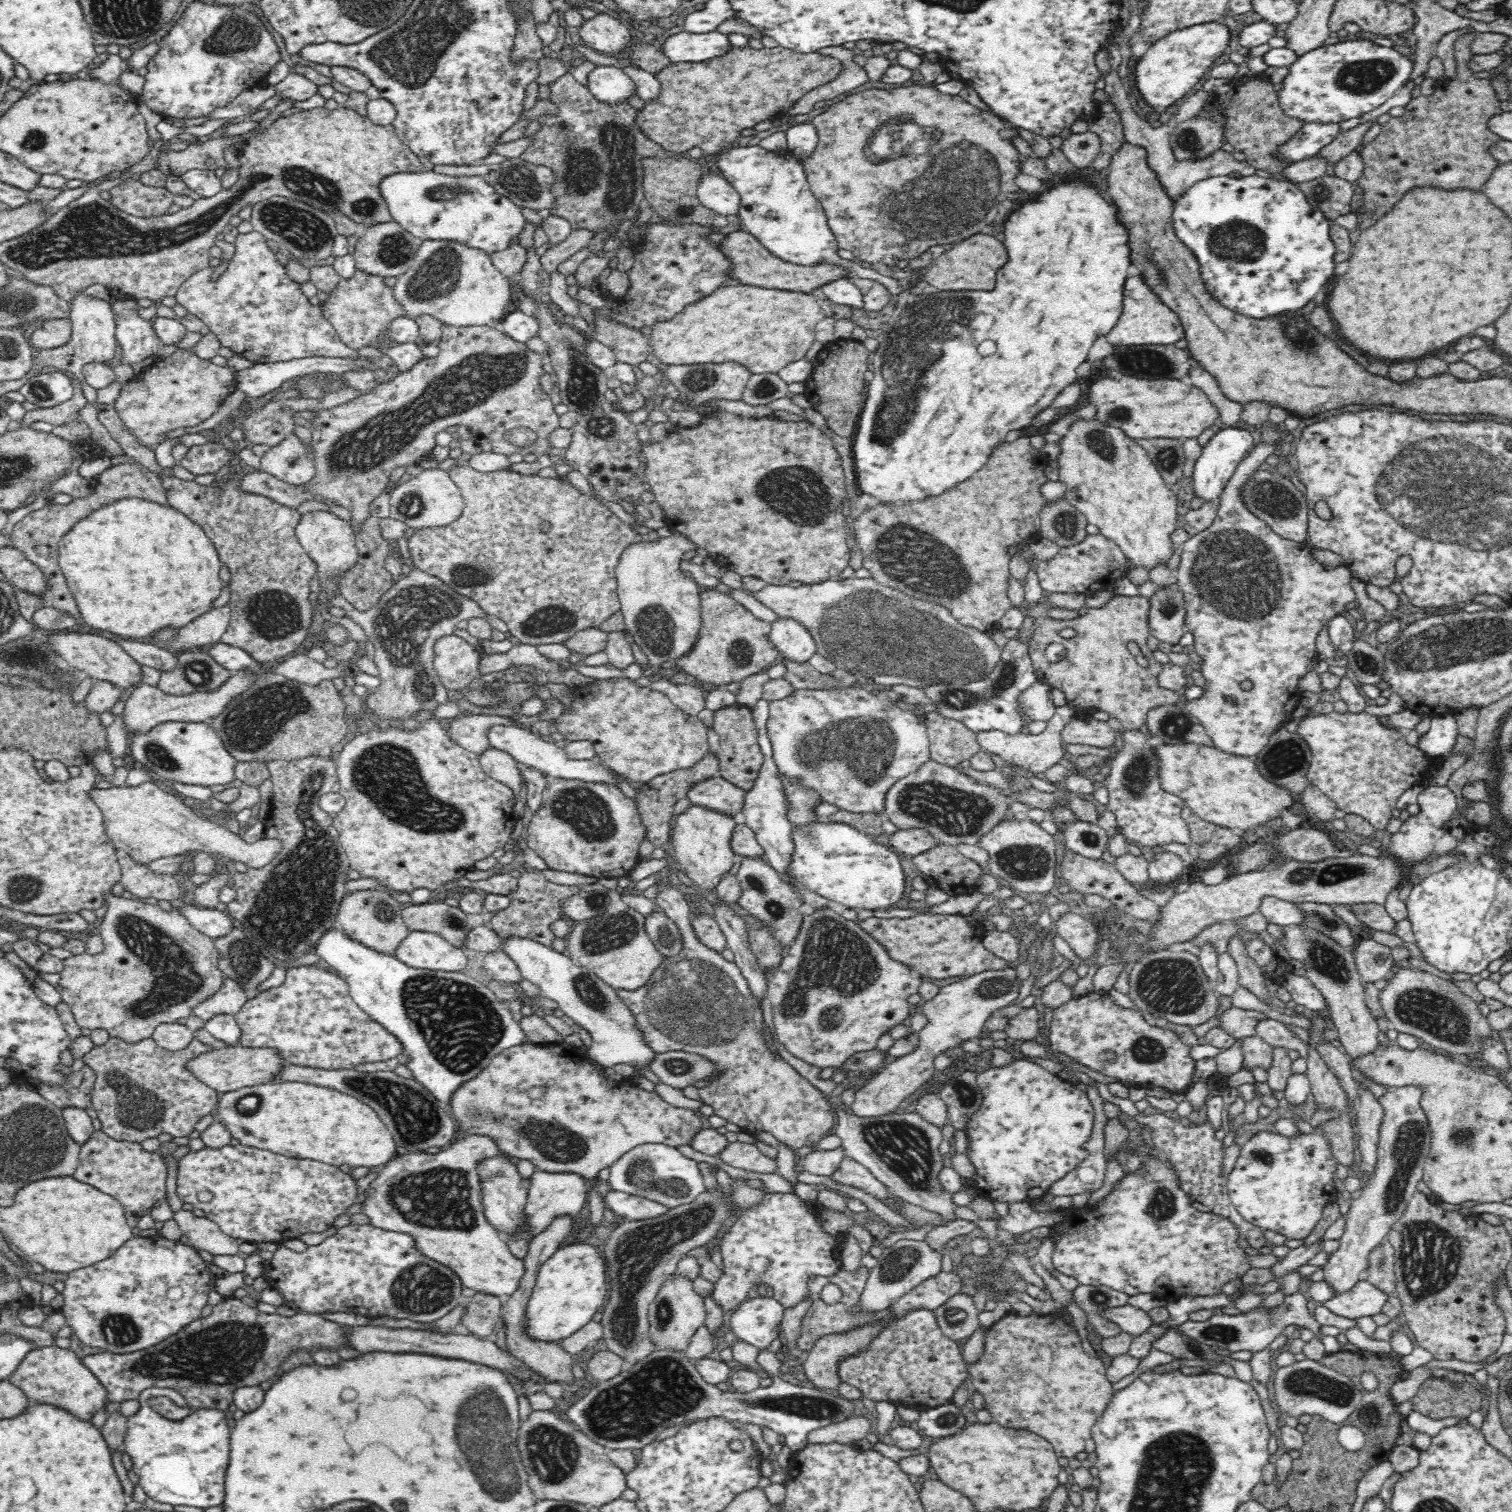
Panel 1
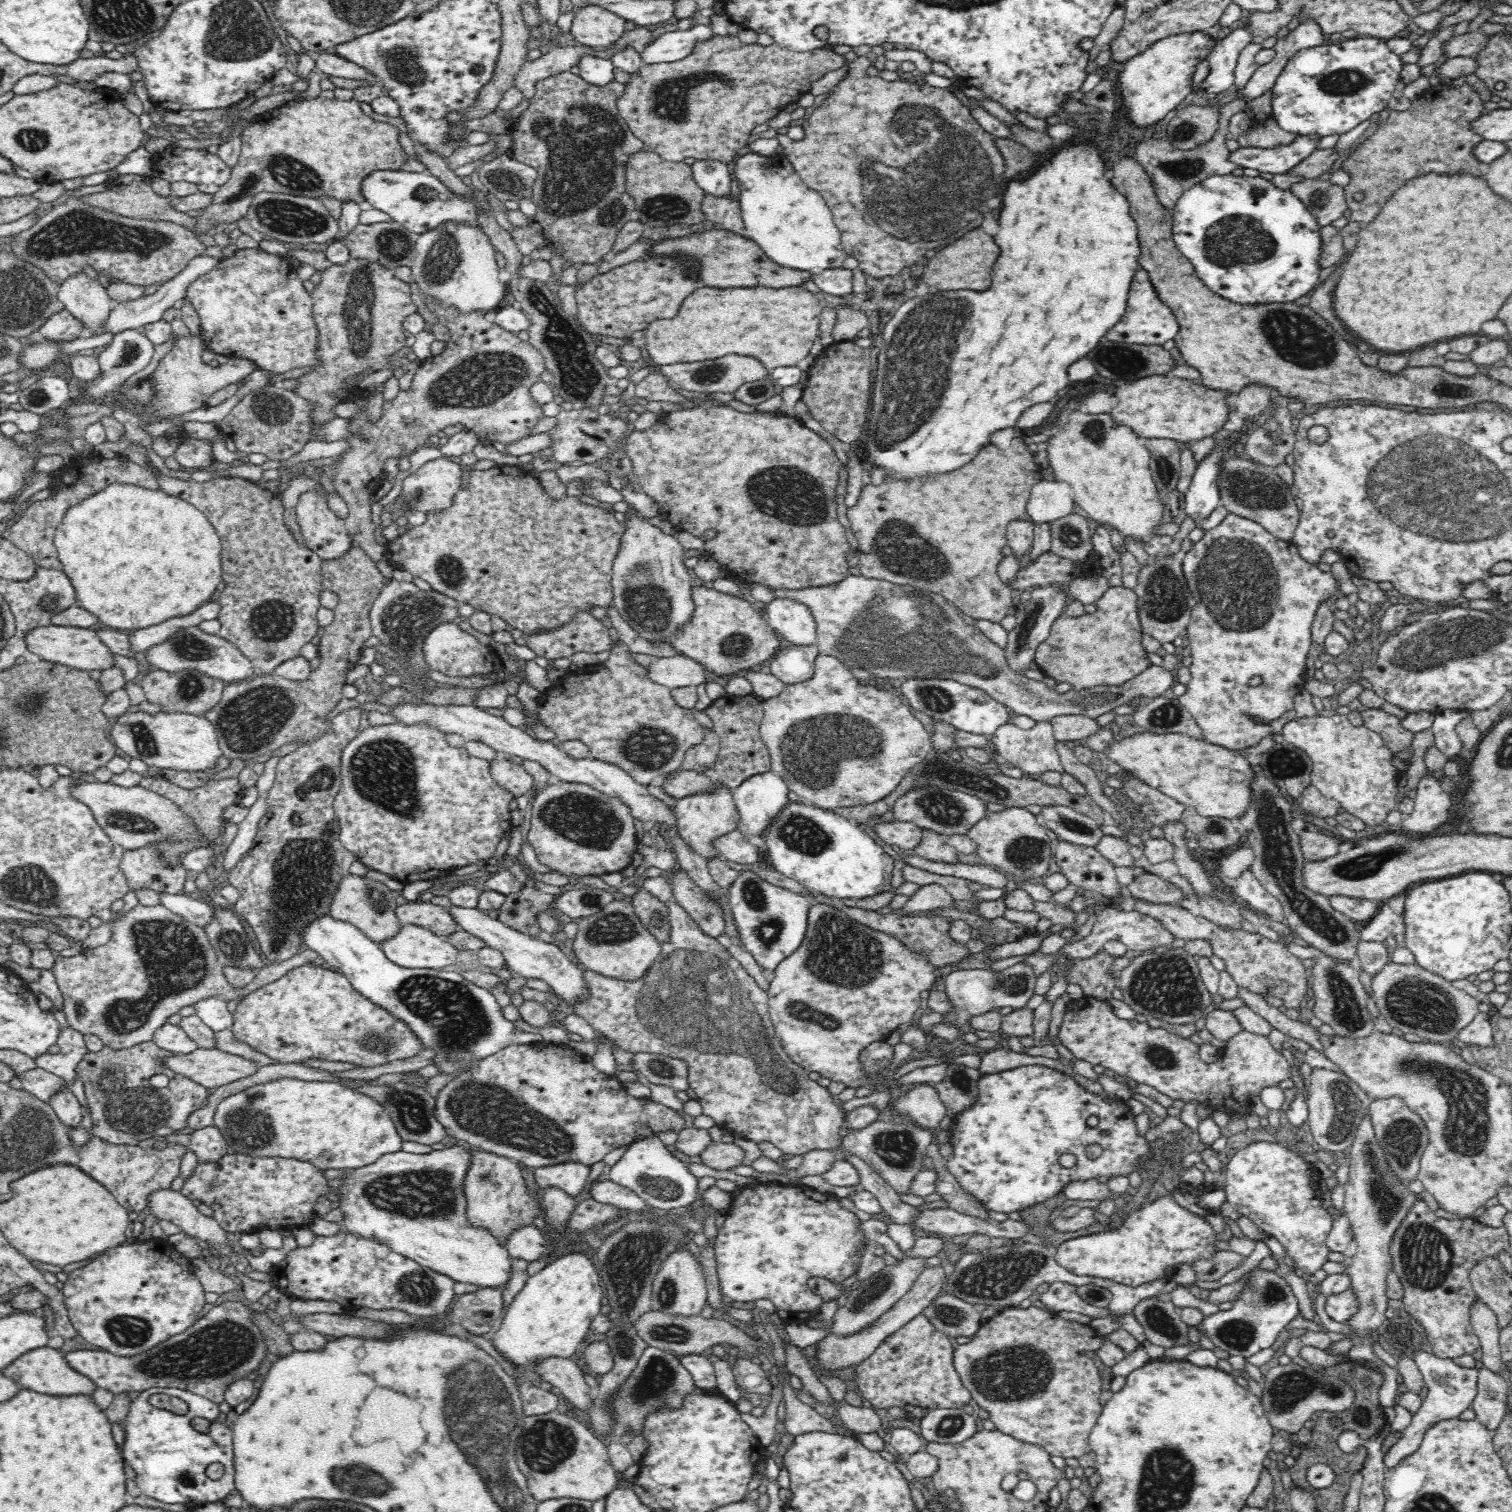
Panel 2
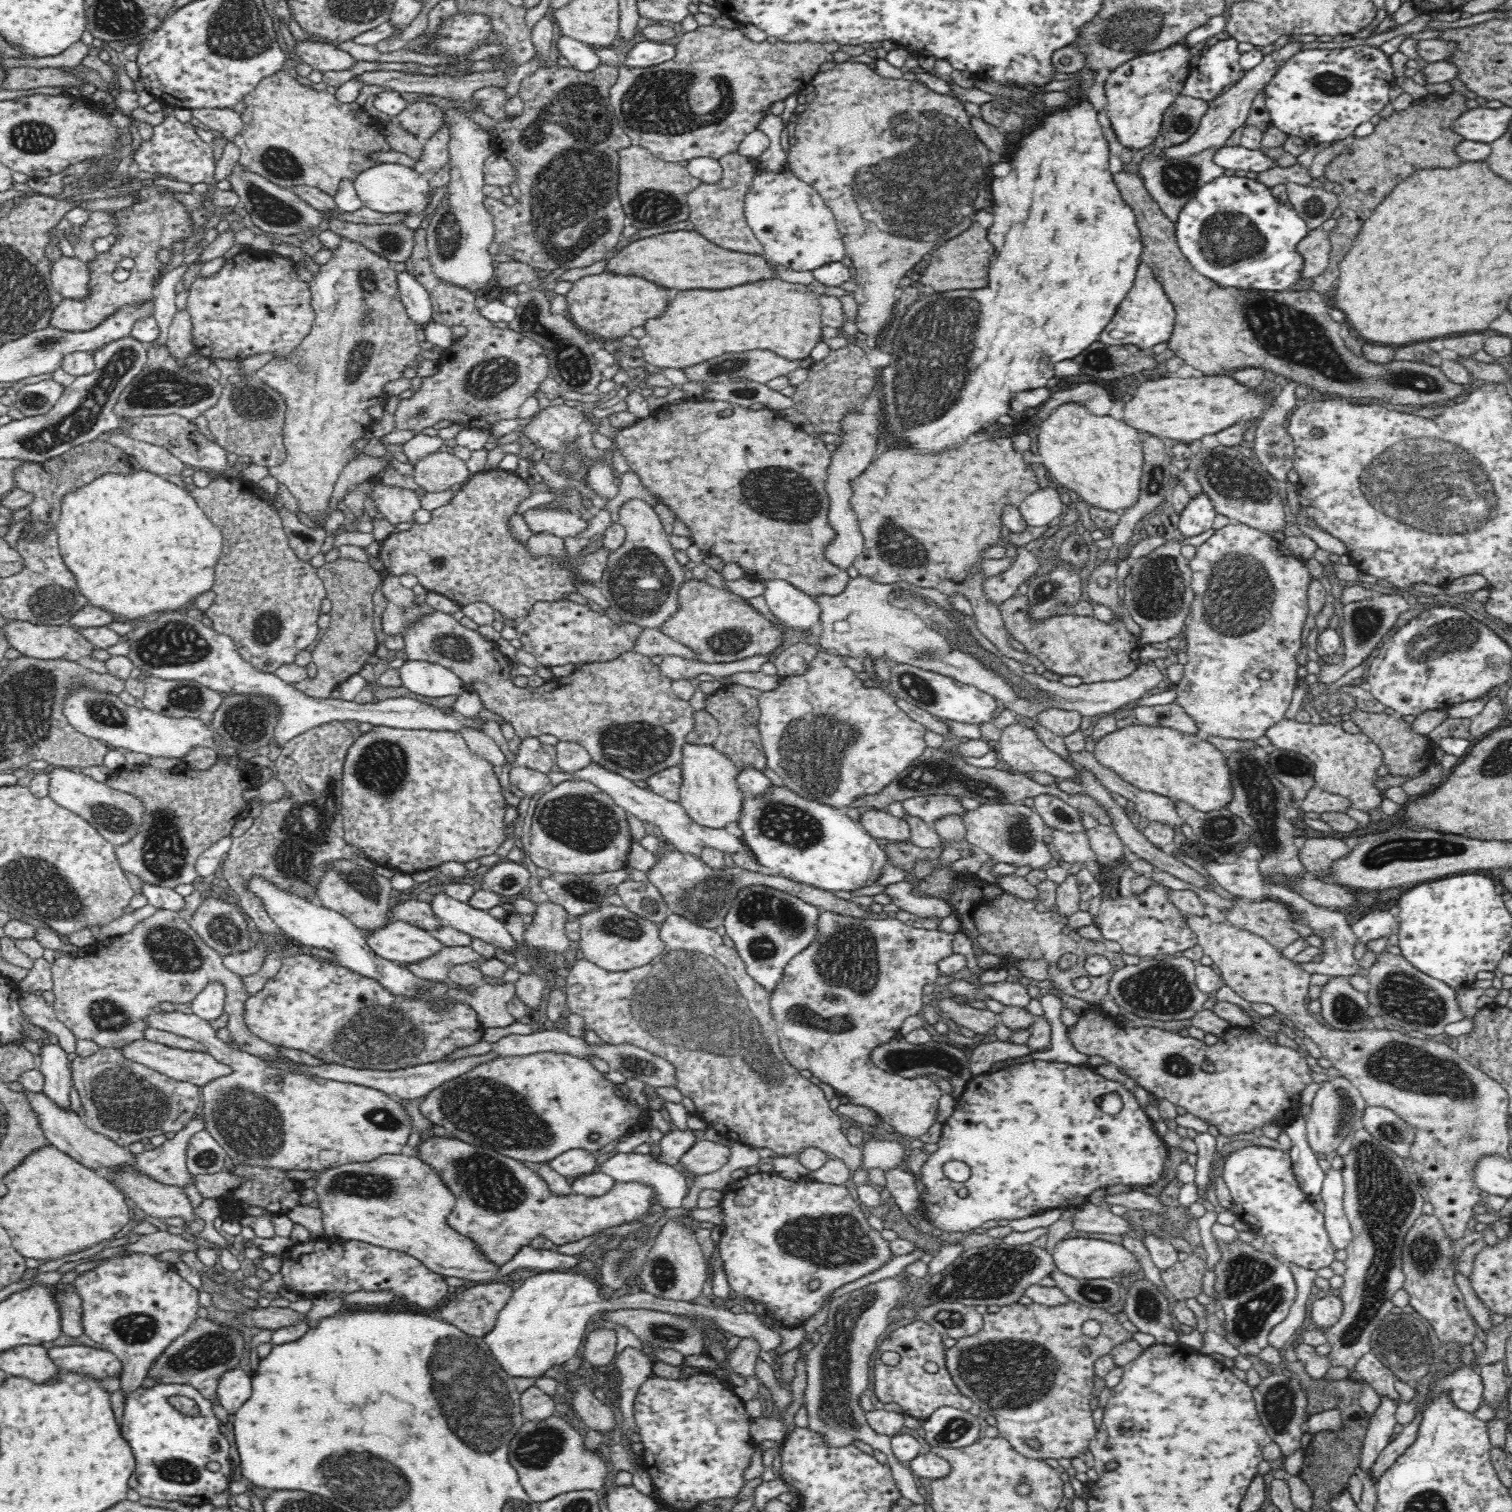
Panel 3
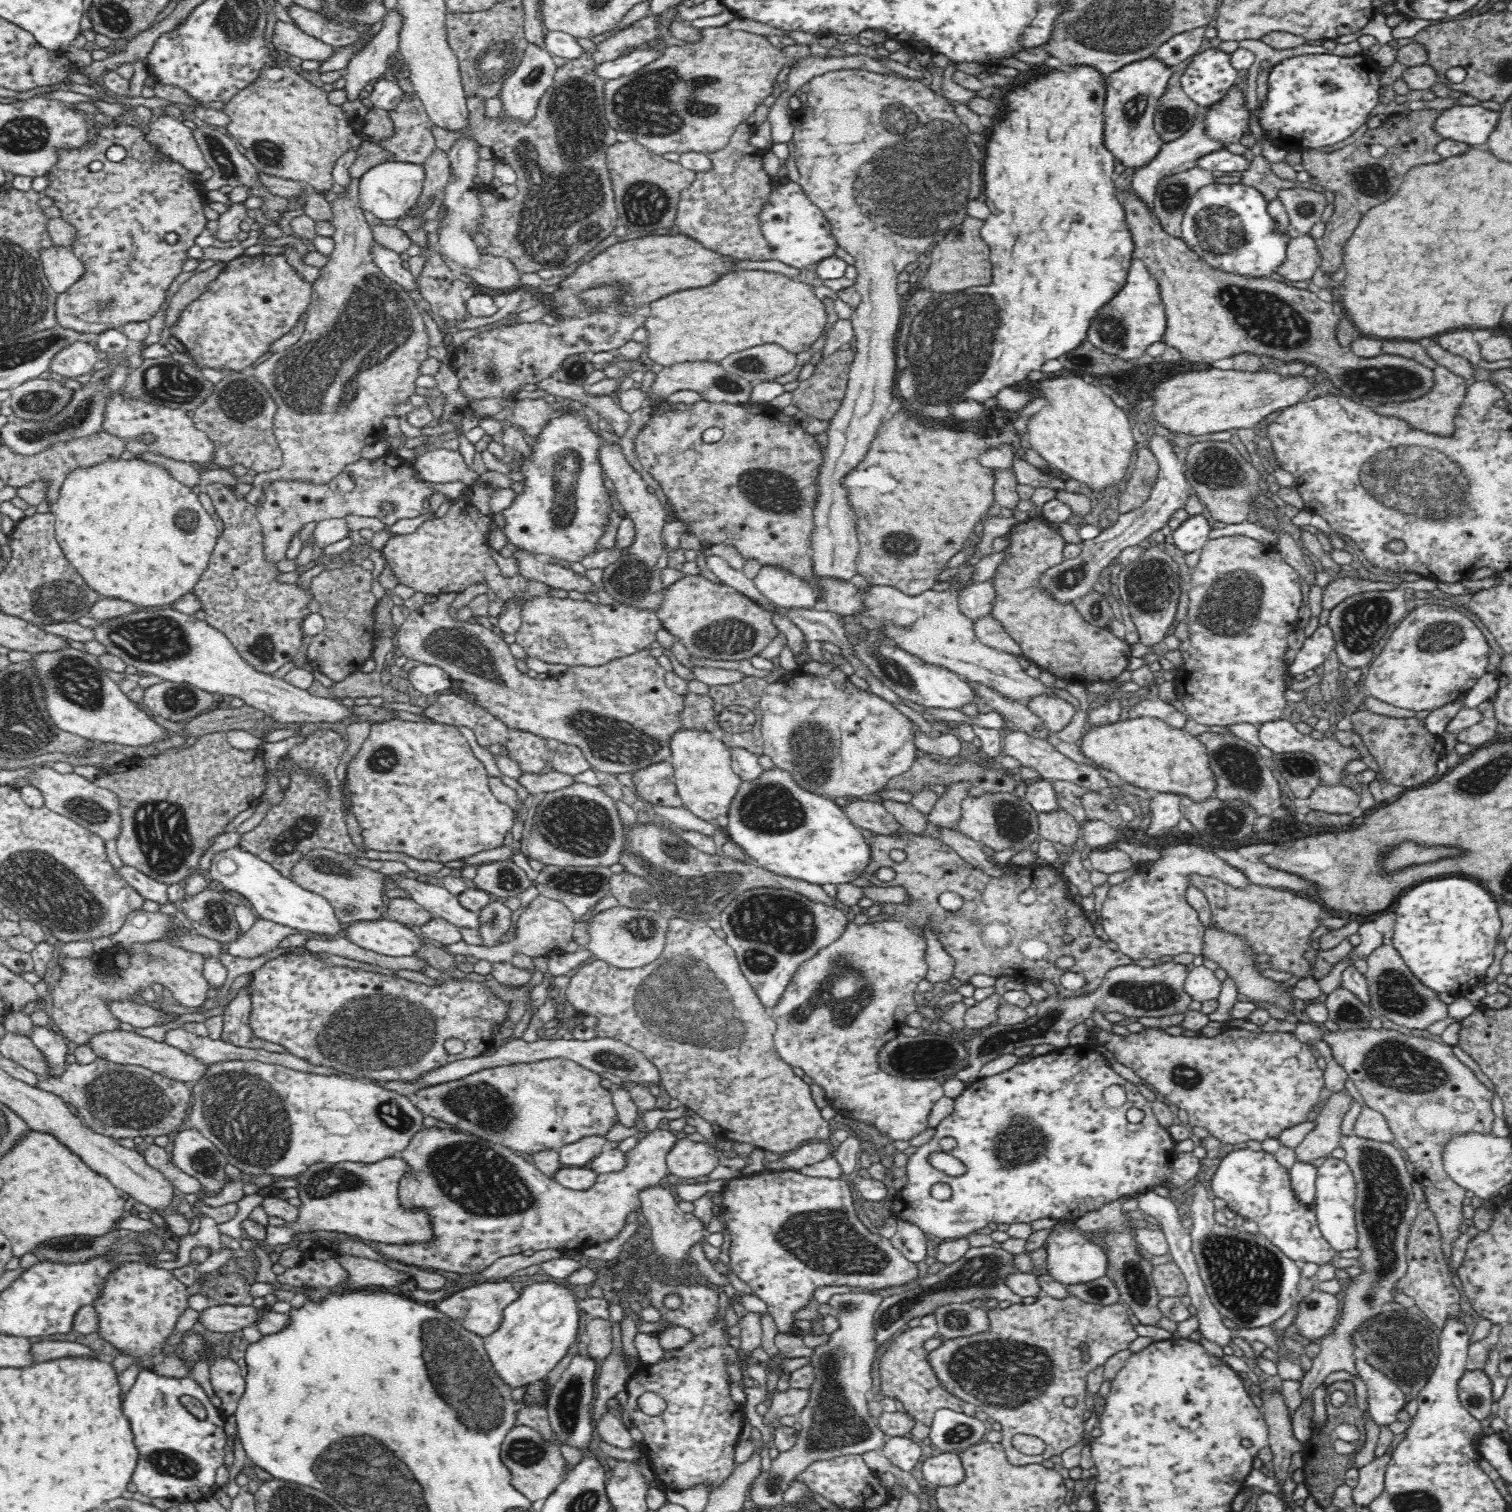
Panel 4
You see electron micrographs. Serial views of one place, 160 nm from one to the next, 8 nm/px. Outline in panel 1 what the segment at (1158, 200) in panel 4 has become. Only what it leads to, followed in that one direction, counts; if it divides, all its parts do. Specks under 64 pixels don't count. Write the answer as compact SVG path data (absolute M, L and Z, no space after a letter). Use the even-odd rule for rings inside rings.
M1111 41L1108 43L1108 46L1106 46L1106 50L1108 51L1107 59L1112 66L1111 72L1105 76L1105 86L1103 88L1109 98L1108 102L1114 105L1114 111L1120 116L1123 136L1126 143L1146 149L1148 167L1150 167L1157 175L1157 180L1161 183L1161 186L1166 190L1168 197L1170 197L1172 201L1175 201L1178 197L1182 196L1182 194L1187 192L1188 188L1191 188L1196 184L1196 182L1205 180L1206 178L1213 178L1214 176L1229 176L1232 173L1240 173L1242 177L1255 175L1256 169L1250 166L1248 162L1238 162L1232 153L1229 154L1228 152L1224 152L1223 149L1215 150L1215 152L1207 158L1178 161L1178 158L1174 156L1174 150L1172 149L1169 139L1172 128L1174 128L1179 120L1185 117L1190 110L1194 110L1202 105L1204 100L1206 100L1210 95L1206 93L1204 89L1197 91L1193 96L1186 98L1184 104L1178 108L1178 116L1175 121L1158 128L1152 128L1148 125L1147 121L1138 117L1134 109L1132 109L1132 105L1130 105L1130 98L1128 98L1126 84L1122 84L1122 75L1118 73L1125 62L1122 59L1122 54L1118 51L1118 46Z

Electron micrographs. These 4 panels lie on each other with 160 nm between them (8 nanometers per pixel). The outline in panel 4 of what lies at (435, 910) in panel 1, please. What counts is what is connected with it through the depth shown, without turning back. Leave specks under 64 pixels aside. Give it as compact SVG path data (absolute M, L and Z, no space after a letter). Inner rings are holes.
M396 897L389 900L388 909L383 916L389 921L396 921L413 929L426 924L433 915L410 897Z

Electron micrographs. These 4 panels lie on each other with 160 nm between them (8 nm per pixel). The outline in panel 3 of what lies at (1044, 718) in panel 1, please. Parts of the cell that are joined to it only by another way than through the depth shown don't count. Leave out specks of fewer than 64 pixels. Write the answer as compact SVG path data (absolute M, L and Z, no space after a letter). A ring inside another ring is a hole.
M859 576L849 580L844 592L836 596L820 595L815 597L821 608L821 623L824 627L820 637L820 645L828 650L836 650L839 656L851 656L857 660L869 655L874 658L884 657L888 662L908 664L918 669L936 672L940 675L954 678L956 681L982 690L994 699L997 698L1019 720L1036 718L1037 715L1048 708L1060 708L1074 710L1080 715L1093 719L1098 716L1112 714L1114 710L1125 705L1131 706L1131 702L1138 702L1145 696L1147 690L1157 687L1163 680L1163 675L1156 666L1148 666L1144 663L1138 666L1135 672L1121 680L1101 681L1080 686L1064 686L1060 681L1047 680L1043 675L1028 674L1022 670L1022 666L1016 660L1002 655L978 630L975 619L962 614L950 603L949 597L936 598L928 592L924 596L916 592L900 588L900 584L880 584L868 577Z

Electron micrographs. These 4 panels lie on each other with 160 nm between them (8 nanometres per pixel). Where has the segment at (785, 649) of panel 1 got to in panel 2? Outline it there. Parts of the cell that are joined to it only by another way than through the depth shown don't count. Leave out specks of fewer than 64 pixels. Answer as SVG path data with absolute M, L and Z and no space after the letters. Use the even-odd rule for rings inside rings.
M776 591L774 598L766 603L767 624L779 638L792 642L794 647L808 647L817 643L817 625L811 608Z

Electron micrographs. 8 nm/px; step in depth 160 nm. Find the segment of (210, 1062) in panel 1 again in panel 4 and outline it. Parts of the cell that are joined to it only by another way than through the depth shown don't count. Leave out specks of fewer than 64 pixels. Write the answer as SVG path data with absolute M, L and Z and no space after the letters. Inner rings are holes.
M104 1030L104 1032L92 1034L85 1044L92 1049L92 1052L98 1058L120 1063L121 1065L130 1064L148 1068L155 1073L180 1082L196 1082L196 1080L202 1078L202 1074L207 1069L207 1066L198 1061L196 1057L192 1057L165 1042L156 1042L153 1039L140 1036L134 1031Z

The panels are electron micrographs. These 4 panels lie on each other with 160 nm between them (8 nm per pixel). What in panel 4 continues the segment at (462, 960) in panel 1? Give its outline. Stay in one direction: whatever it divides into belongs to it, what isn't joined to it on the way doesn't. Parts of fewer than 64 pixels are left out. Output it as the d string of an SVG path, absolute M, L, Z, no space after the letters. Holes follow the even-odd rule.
M384 918L352 920L341 932L360 948L386 956L412 956L422 939L416 929Z

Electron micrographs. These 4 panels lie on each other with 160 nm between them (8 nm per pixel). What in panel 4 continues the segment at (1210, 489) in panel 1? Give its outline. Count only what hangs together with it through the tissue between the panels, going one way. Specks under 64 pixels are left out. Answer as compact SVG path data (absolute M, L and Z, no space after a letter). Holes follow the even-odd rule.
M1202 513L1188 517L1174 532L1173 543L1184 554L1200 552L1208 542L1211 526Z

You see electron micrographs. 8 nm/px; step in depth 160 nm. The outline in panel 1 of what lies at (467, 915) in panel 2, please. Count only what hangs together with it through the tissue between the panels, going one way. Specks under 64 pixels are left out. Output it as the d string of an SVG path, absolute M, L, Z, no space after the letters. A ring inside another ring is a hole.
M522 936L501 938L500 950L504 951L518 967L520 975L539 986L544 997L557 1003L557 1007L570 1016L576 1024L585 1028L592 1037L586 1055L611 1072L615 1064L630 1064L633 1067L647 1066L654 1058L654 1051L642 1041L640 1029L634 1025L632 1011L620 1003L620 997L600 977L588 968L576 965L566 952L559 952L535 940Z

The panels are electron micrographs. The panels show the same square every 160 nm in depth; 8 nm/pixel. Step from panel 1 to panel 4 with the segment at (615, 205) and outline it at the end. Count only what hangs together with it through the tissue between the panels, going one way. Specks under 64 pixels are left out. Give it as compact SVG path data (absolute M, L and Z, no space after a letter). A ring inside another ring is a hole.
M648 14L633 22L627 28L618 31L596 44L594 51L584 51L578 58L567 59L565 64L557 69L553 86L540 98L536 116L525 125L518 125L510 119L494 119L494 122L484 116L484 99L468 97L468 126L463 130L446 130L434 126L436 147L448 154L456 146L456 141L462 137L476 141L479 145L493 150L497 160L510 165L518 179L515 183L518 194L506 200L489 188L477 187L477 198L483 209L479 221L479 232L488 240L486 250L496 256L502 256L512 261L520 271L538 272L538 270L555 270L564 268L570 270L582 256L586 256L600 240L604 240L619 224L619 217L614 202L610 174L606 168L607 149L612 147L621 136L606 121L604 114L604 84L605 80L594 75L594 66L616 60L624 50L633 50L643 42L654 40L664 32L660 14Z

